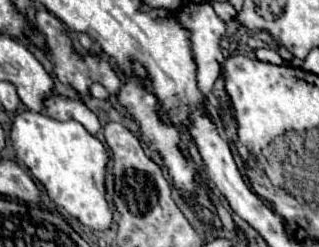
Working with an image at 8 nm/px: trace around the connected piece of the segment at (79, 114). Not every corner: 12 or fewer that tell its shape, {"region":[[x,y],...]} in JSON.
{"region":[[65,96],[45,100],[45,116],[73,118],[97,134],[97,116],[81,102]]}

